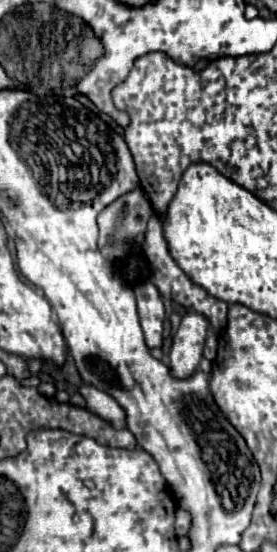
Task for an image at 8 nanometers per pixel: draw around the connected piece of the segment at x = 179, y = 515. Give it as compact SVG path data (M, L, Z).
M180 508L176 512L176 534L178 536L186 536L188 530L190 530L190 524L192 524L192 516L186 510Z

